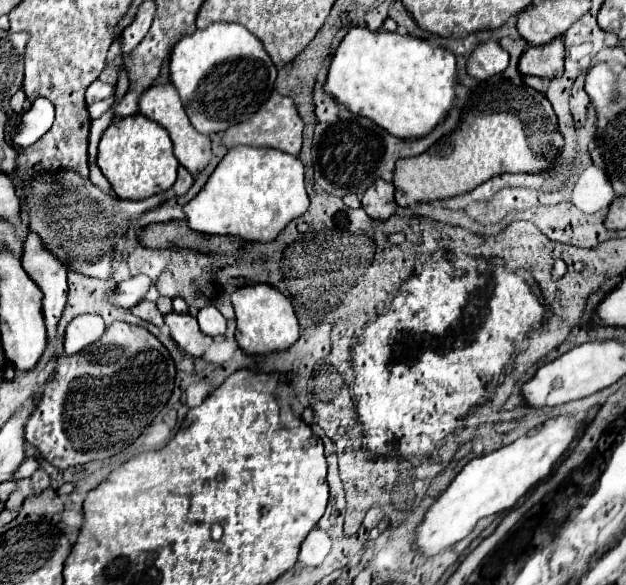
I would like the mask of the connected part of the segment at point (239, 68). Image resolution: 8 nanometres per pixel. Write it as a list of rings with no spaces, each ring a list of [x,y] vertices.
[[[212,23],[176,43],[170,53],[170,81],[176,87],[194,129],[212,135],[242,123],[266,103],[274,89],[276,67],[260,39],[246,27],[236,23]]]

